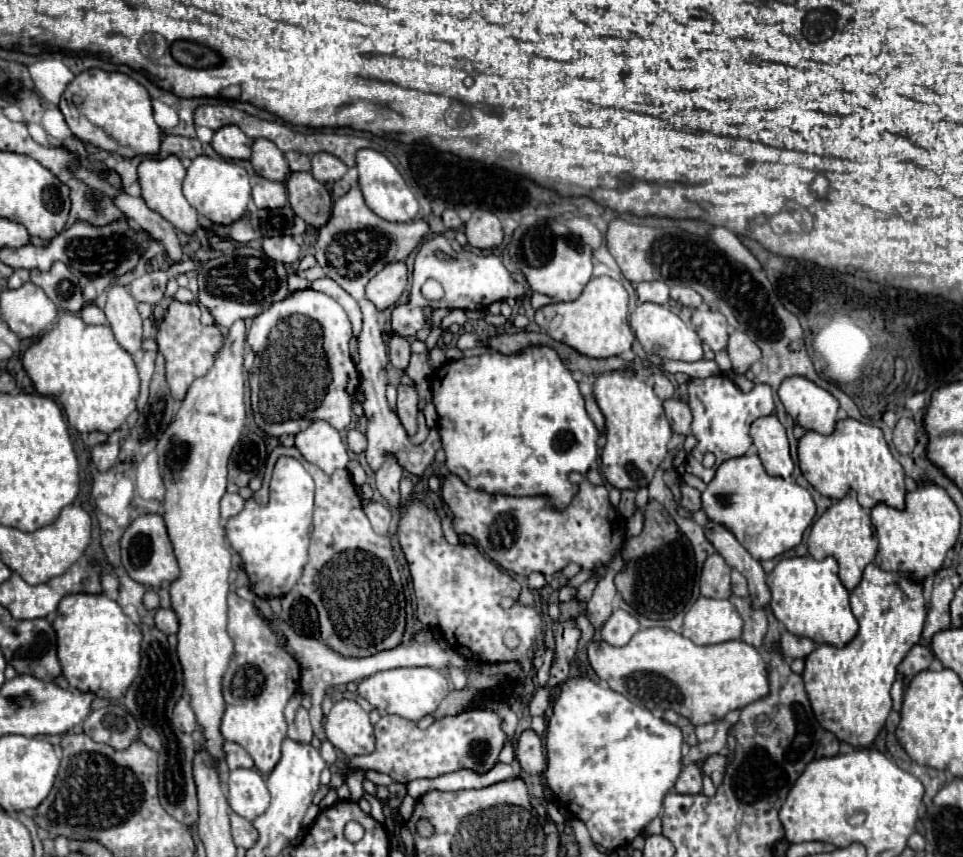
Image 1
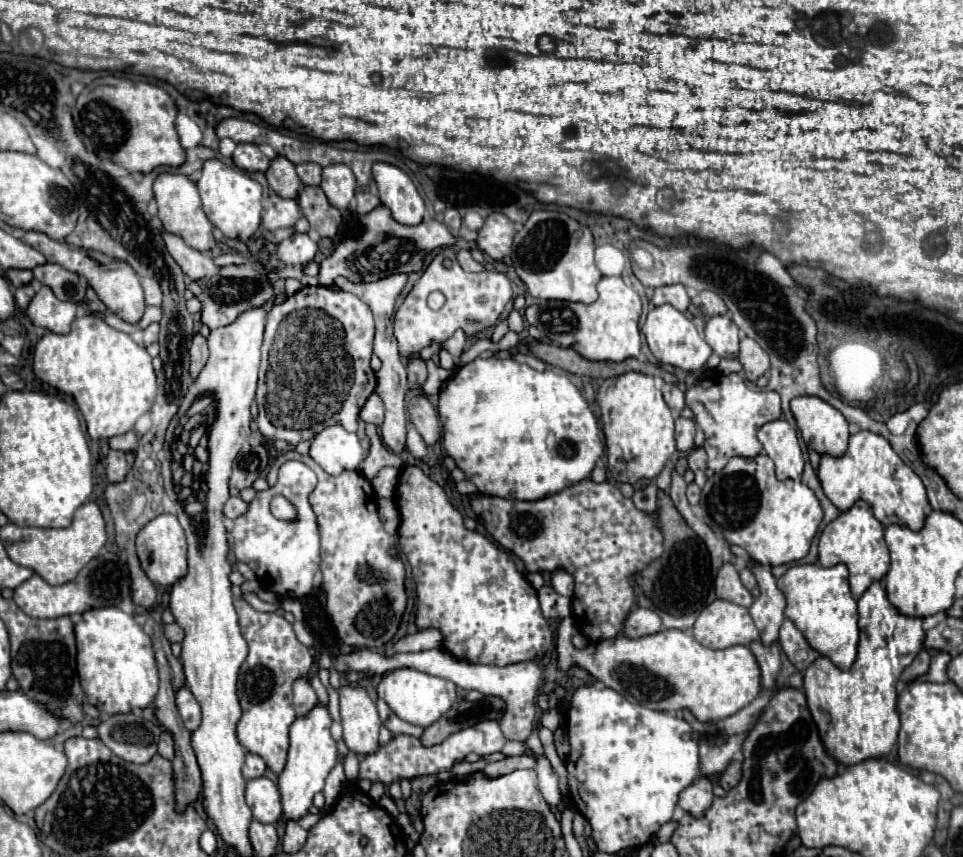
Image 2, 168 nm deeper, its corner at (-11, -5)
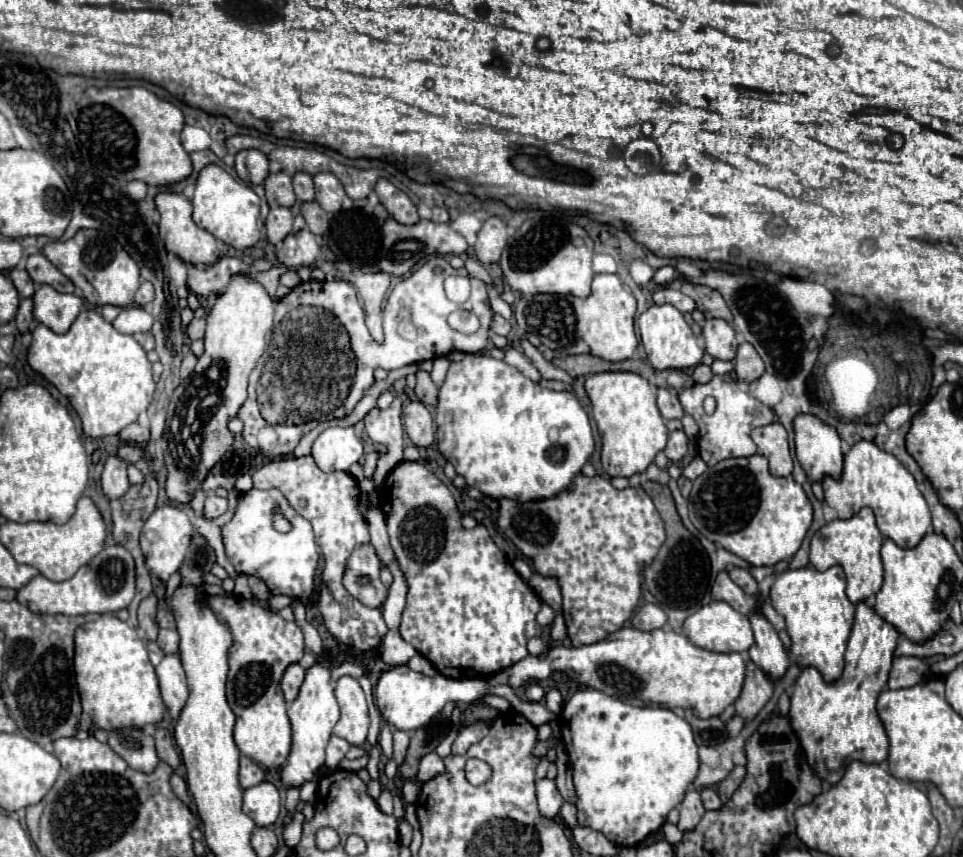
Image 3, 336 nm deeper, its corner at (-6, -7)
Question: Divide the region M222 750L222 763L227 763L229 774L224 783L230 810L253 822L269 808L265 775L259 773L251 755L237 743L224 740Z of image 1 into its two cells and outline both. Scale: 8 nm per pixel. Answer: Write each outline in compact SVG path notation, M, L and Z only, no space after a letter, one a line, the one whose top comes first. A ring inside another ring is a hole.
M224 740L222 750L222 763L227 763L227 771L235 770L238 767L254 767L254 761L251 755L249 755L249 753L247 753L243 747L237 745L237 743Z
M254 766L227 771L224 777L226 797L230 810L253 822L267 811L270 794L267 790L265 775Z

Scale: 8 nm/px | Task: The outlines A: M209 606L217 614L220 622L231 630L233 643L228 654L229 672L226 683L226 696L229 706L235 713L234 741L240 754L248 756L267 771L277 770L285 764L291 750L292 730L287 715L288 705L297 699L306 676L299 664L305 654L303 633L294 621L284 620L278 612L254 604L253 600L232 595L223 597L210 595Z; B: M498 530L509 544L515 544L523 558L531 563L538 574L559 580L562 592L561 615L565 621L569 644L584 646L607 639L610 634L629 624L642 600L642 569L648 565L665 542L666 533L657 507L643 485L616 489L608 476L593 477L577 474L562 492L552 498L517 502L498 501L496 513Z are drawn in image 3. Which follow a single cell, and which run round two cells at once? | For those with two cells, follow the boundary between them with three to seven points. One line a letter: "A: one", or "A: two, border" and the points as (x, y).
A: two, border (298, 663), (293, 663), (283, 673), (280, 680), (281, 691), (287, 705)
B: one

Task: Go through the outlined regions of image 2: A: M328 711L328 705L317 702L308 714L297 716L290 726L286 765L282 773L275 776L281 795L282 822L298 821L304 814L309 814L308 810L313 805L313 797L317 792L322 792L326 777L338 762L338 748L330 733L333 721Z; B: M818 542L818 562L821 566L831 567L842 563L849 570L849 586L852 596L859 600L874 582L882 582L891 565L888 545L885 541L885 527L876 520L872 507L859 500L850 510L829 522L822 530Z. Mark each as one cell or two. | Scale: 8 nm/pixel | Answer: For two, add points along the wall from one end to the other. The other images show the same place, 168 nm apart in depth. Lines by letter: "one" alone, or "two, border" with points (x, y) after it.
A: one
B: one

